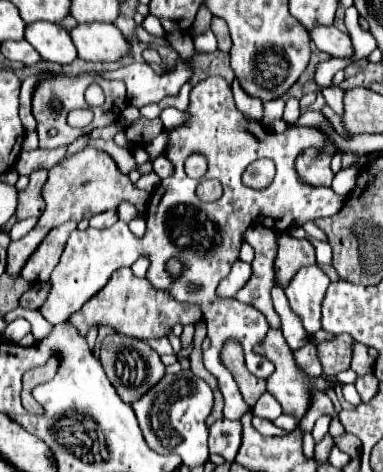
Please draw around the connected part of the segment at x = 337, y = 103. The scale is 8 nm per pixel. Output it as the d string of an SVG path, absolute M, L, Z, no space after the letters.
M332 86L330 88L323 88L321 92L327 105L330 106L338 115L342 116L344 112L342 98L345 90L338 86Z

